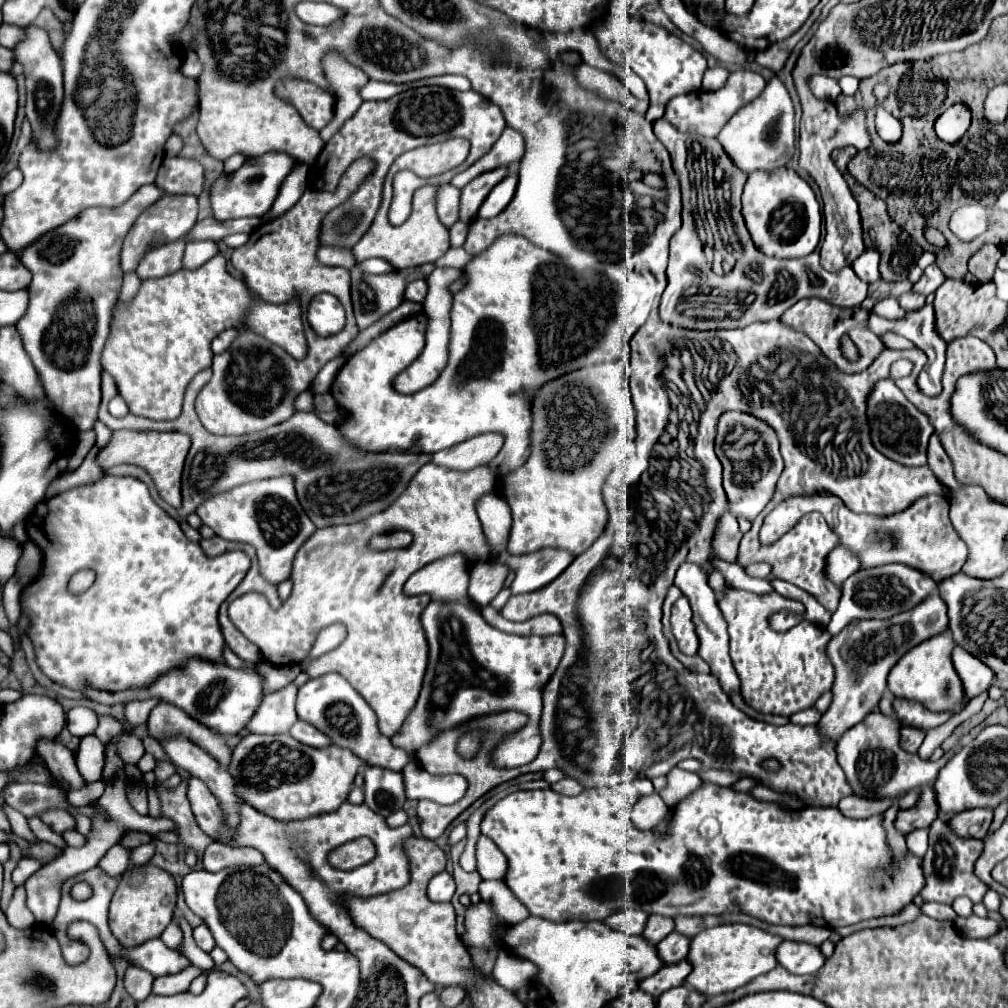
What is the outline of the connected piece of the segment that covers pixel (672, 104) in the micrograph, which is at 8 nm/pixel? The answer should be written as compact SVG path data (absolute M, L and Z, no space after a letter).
M736 70L730 74L728 82L716 90L716 92L690 92L688 96L676 96L676 100L670 100L666 104L666 112L664 118L674 124L680 132L692 132L692 134L700 134L700 136L716 136L722 126L746 104L750 104L756 96L760 96L760 92L764 90L766 80L750 70Z

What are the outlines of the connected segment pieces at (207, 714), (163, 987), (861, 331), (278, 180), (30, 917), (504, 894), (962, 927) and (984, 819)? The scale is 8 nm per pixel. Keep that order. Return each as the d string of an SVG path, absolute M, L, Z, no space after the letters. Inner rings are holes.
M190 660L182 670L168 672L166 676L158 678L152 686L142 690L124 690L124 692L98 692L92 688L86 688L84 694L90 700L102 702L102 704L128 704L134 700L148 700L158 698L160 702L174 704L182 708L188 716L204 724L206 728L218 732L218 734L238 734L256 708L260 706L260 692L262 692L262 680L258 674L258 668L254 672L250 670L234 670L230 666L218 666L204 660Z
M188 966L186 970L178 972L178 974L172 974L172 976L162 976L162 978L156 978L154 984L152 984L152 994L158 994L158 996L172 996L172 994L180 994L180 992L186 992L190 982L200 976L202 970L196 968L196 966Z
M804 298L804 300L798 300L792 308L788 308L788 312L784 312L784 316L780 316L780 322L798 330L798 332L804 332L806 336L810 336L810 340L822 350L822 354L832 360L842 372L846 374L854 374L854 372L862 372L866 370L874 360L876 356L882 352L882 342L876 334L872 334L868 328L866 328L866 320L868 320L868 312L870 310L863 309L861 305L854 308L836 308L836 306L830 306L830 304L824 304L820 298ZM844 334L850 334L852 342L856 344L858 348L858 360L848 360L844 354L842 354L842 344L840 344L840 338Z
M268 152L264 156L258 156L256 160L246 160L240 170L232 174L220 174L212 188L210 188L210 204L216 220L230 220L230 218L246 218L246 216L264 216L284 181L284 178L292 172L296 166L296 158L284 154L284 152Z
M23 885L16 888L14 898L6 910L6 918L14 928L30 928L36 924L36 918L32 912L28 912L26 906L26 890Z
M502 880L482 882L478 892L486 904L492 904L496 916L506 924L522 922L530 914L526 906L512 894L512 890Z
M978 916L956 918L954 924L956 924L956 930L968 938L986 938L996 934L1004 926L1004 922L996 922L992 918L978 918Z
M974 808L974 810L964 810L948 818L948 828L956 832L956 836L964 838L984 838L988 832L988 826L992 822L992 808Z

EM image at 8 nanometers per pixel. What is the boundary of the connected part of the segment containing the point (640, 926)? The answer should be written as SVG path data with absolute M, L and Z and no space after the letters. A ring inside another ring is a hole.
M620 910L612 916L608 916L608 920L604 920L604 924L620 930L624 934L642 934L646 920L648 920L648 914L642 910Z

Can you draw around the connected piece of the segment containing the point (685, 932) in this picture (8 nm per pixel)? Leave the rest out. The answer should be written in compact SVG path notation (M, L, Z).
M676 916L674 918L674 924L676 924L674 930L680 932L682 936L692 938L698 932L702 932L706 928L712 928L712 926L718 926L722 922L724 922L724 916L706 916L706 918L702 918L702 916L692 916L692 918L688 918L688 916Z

